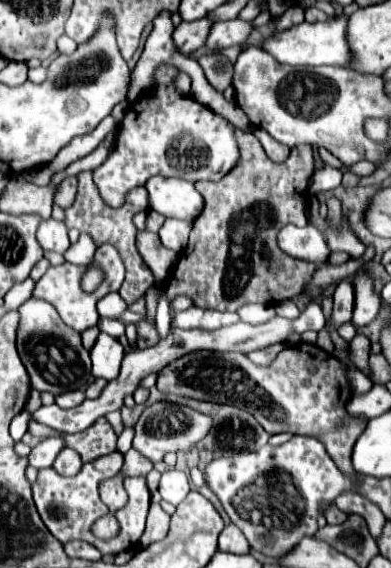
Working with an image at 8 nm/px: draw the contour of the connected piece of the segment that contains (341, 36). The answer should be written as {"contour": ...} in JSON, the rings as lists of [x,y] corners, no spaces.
{"contour":[[[339,16],[331,22],[303,22],[283,32],[275,32],[273,36],[261,42],[261,48],[271,54],[277,62],[289,66],[345,66],[349,62],[349,46],[345,42],[345,24],[347,16]]]}

